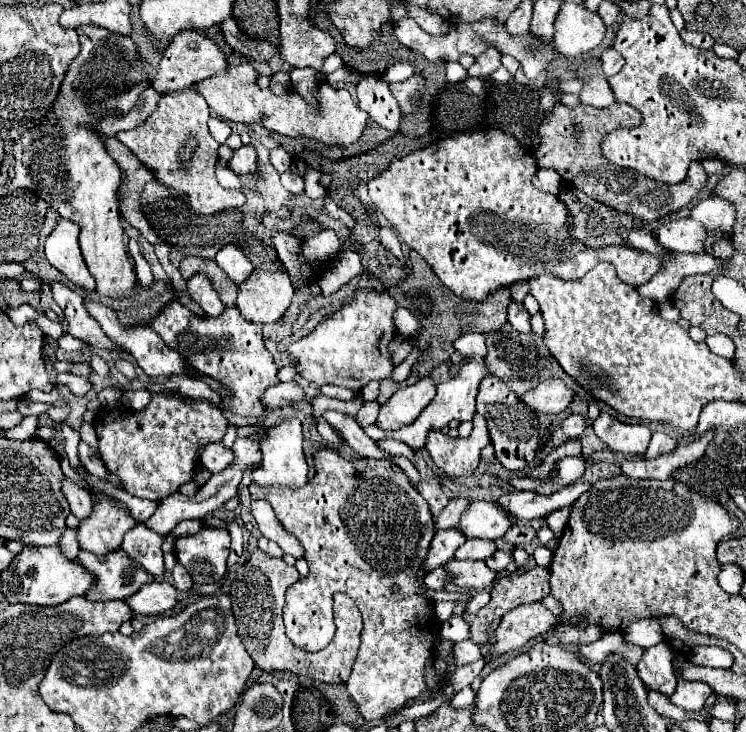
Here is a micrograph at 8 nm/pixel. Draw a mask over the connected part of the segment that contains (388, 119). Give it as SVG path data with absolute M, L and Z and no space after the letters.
M364 74L358 82L358 106L382 128L396 132L400 124L400 106L392 96L388 82L376 74Z

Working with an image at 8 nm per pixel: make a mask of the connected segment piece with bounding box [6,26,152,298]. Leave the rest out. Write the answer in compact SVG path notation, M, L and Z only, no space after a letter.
M80 26L76 32L80 36L82 50L72 60L72 64L68 64L66 76L62 80L60 92L58 92L52 108L48 110L46 118L40 124L26 130L20 138L12 140L16 176L6 188L10 192L14 192L18 188L36 192L36 196L40 196L40 200L48 202L62 218L78 222L80 224L80 248L82 248L86 266L96 280L96 290L106 296L120 298L120 296L130 294L134 280L136 280L132 262L130 262L126 246L122 242L124 228L122 228L122 216L120 216L120 204L118 204L122 172L120 172L120 166L116 166L116 160L112 160L112 156L108 156L108 150L104 148L104 136L92 124L96 120L102 120L104 116L120 118L122 114L108 112L108 110L92 112L90 106L102 104L104 96L116 96L116 92L124 92L124 88L132 88L132 84L140 84L140 80L148 80L148 84L152 84L152 78L148 74L150 64L138 54L136 44L128 36L108 32L106 28L100 28L100 26Z

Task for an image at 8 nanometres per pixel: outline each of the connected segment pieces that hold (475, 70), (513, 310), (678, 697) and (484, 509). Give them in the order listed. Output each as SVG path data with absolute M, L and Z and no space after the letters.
M488 48L484 54L476 58L476 62L468 68L468 76L472 78L488 78L492 72L500 68L500 52L496 48Z
M512 302L508 306L508 322L518 330L518 332L528 332L532 334L532 326L530 326L530 314L524 308L524 304L516 304Z
M680 680L674 694L670 696L670 702L682 710L698 712L698 710L702 710L702 706L710 694L712 694L712 688L706 682Z
M476 500L460 520L460 530L472 538L502 538L512 526L512 516L498 508L498 500Z

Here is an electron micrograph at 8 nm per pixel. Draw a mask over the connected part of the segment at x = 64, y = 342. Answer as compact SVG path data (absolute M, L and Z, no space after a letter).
M62 334L56 342L58 342L58 346L60 346L62 350L80 350L80 352L88 352L88 344L80 342L80 340L74 340L74 338L68 336L68 334Z

